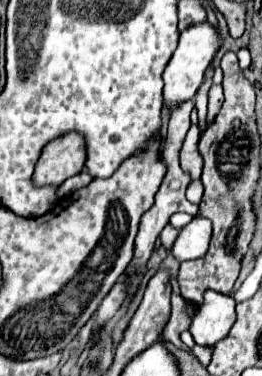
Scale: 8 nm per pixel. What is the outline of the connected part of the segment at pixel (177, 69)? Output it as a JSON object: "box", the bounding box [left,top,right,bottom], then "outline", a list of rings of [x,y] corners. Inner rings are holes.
{"box":[163,22,221,106],"outline":[[[203,22],[203,24],[193,24],[189,28],[185,28],[179,36],[179,46],[177,50],[173,52],[165,72],[163,72],[163,80],[165,80],[165,90],[163,90],[163,96],[165,96],[165,104],[173,106],[173,104],[179,104],[179,102],[185,102],[189,98],[195,96],[197,88],[201,86],[203,82],[203,74],[205,70],[209,68],[211,60],[215,58],[217,50],[221,48],[221,34],[215,26],[211,26],[209,22]]]}

